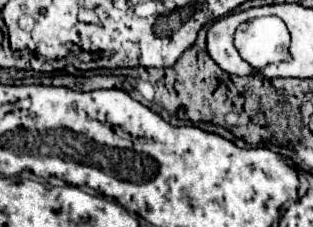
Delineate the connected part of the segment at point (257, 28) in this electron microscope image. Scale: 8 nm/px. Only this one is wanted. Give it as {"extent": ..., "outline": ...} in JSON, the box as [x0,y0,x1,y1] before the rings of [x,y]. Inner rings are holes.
{"extent":[235,16,289,68],"outline":[[[277,16],[253,18],[237,28],[235,48],[253,68],[263,68],[289,58],[289,30]]]}

